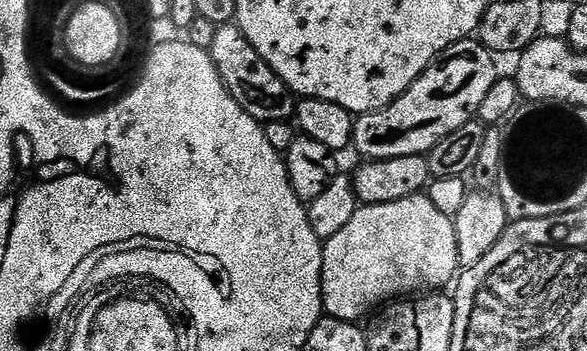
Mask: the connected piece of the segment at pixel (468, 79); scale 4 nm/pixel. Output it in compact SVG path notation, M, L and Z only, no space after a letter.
M458 42L435 57L429 68L400 98L372 114L355 118L351 146L363 160L389 160L397 156L424 156L445 136L457 132L476 117L485 96L497 79L496 55L485 49L482 42Z

